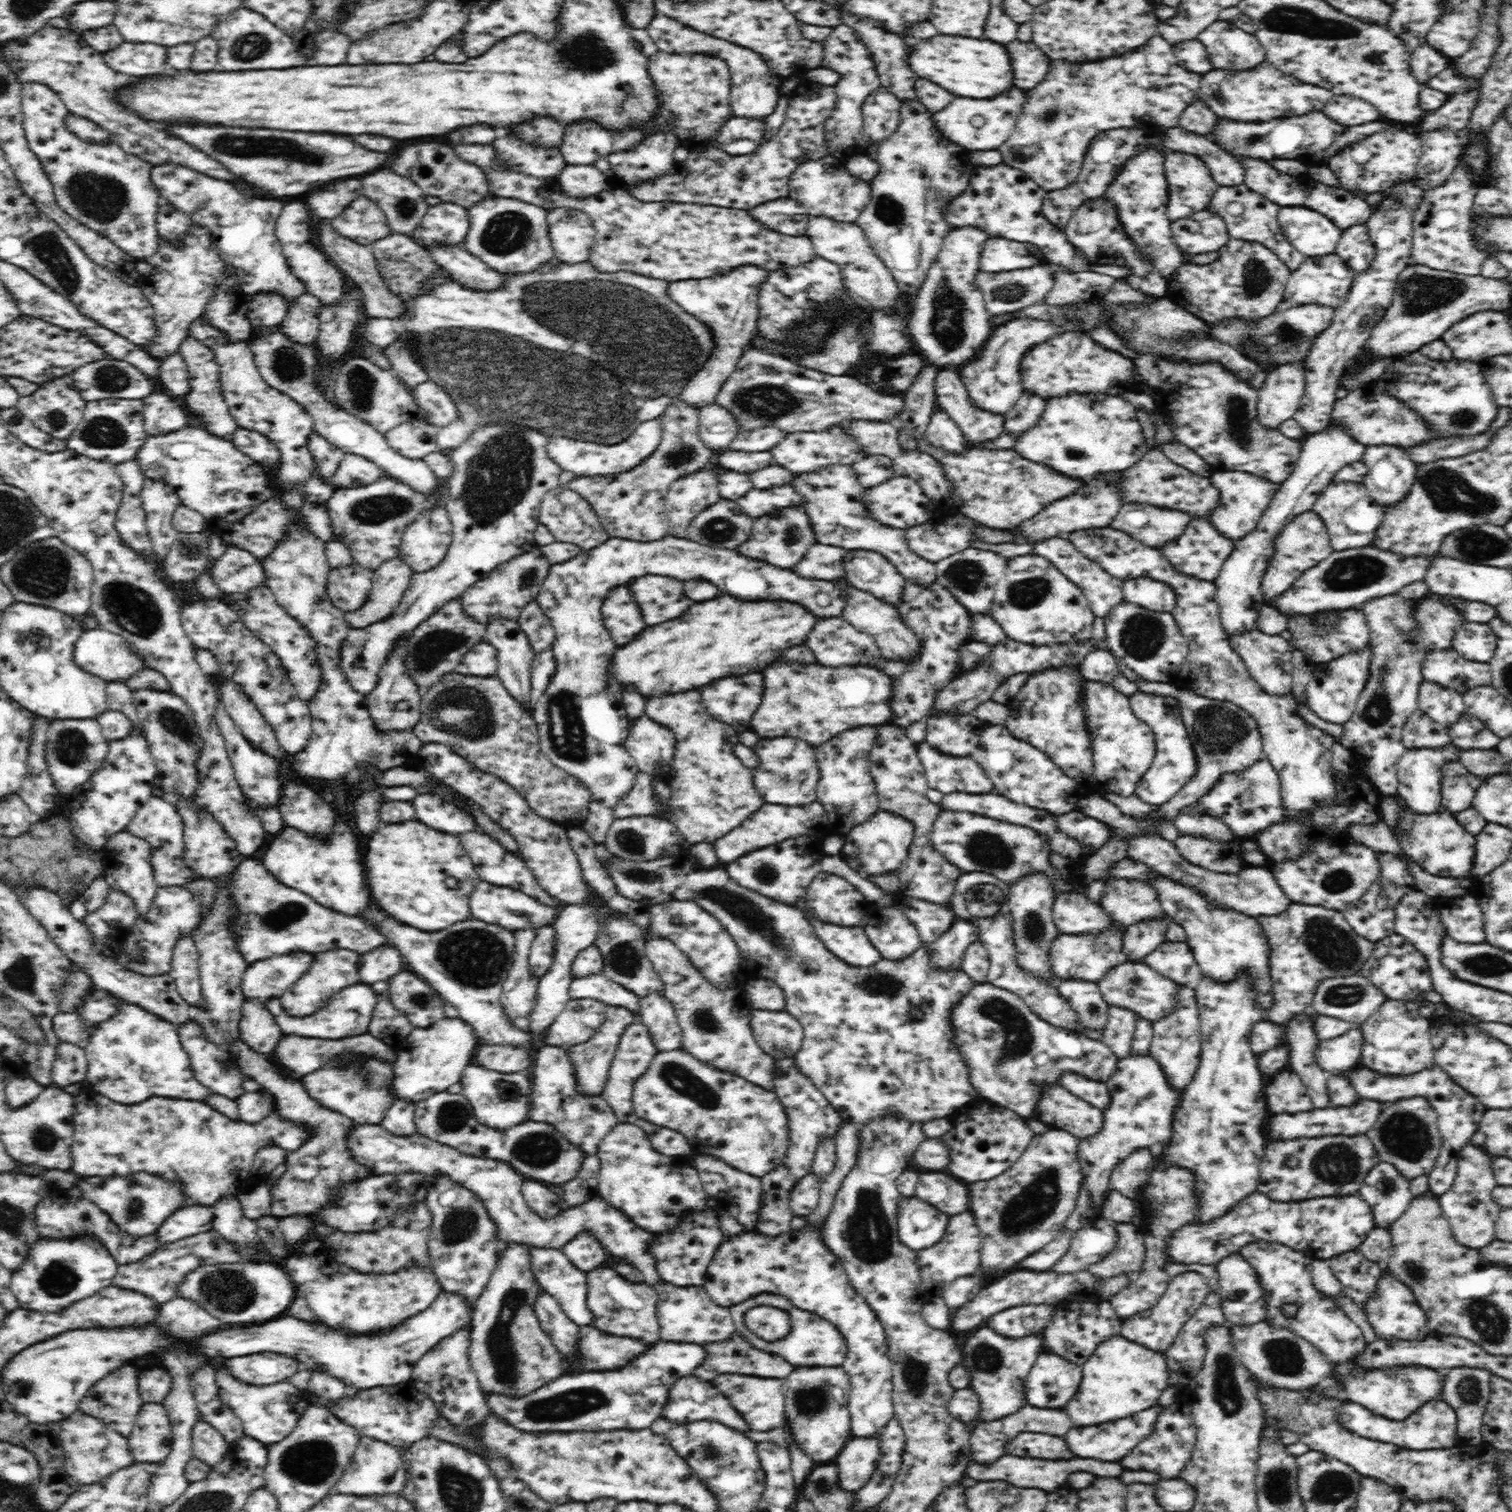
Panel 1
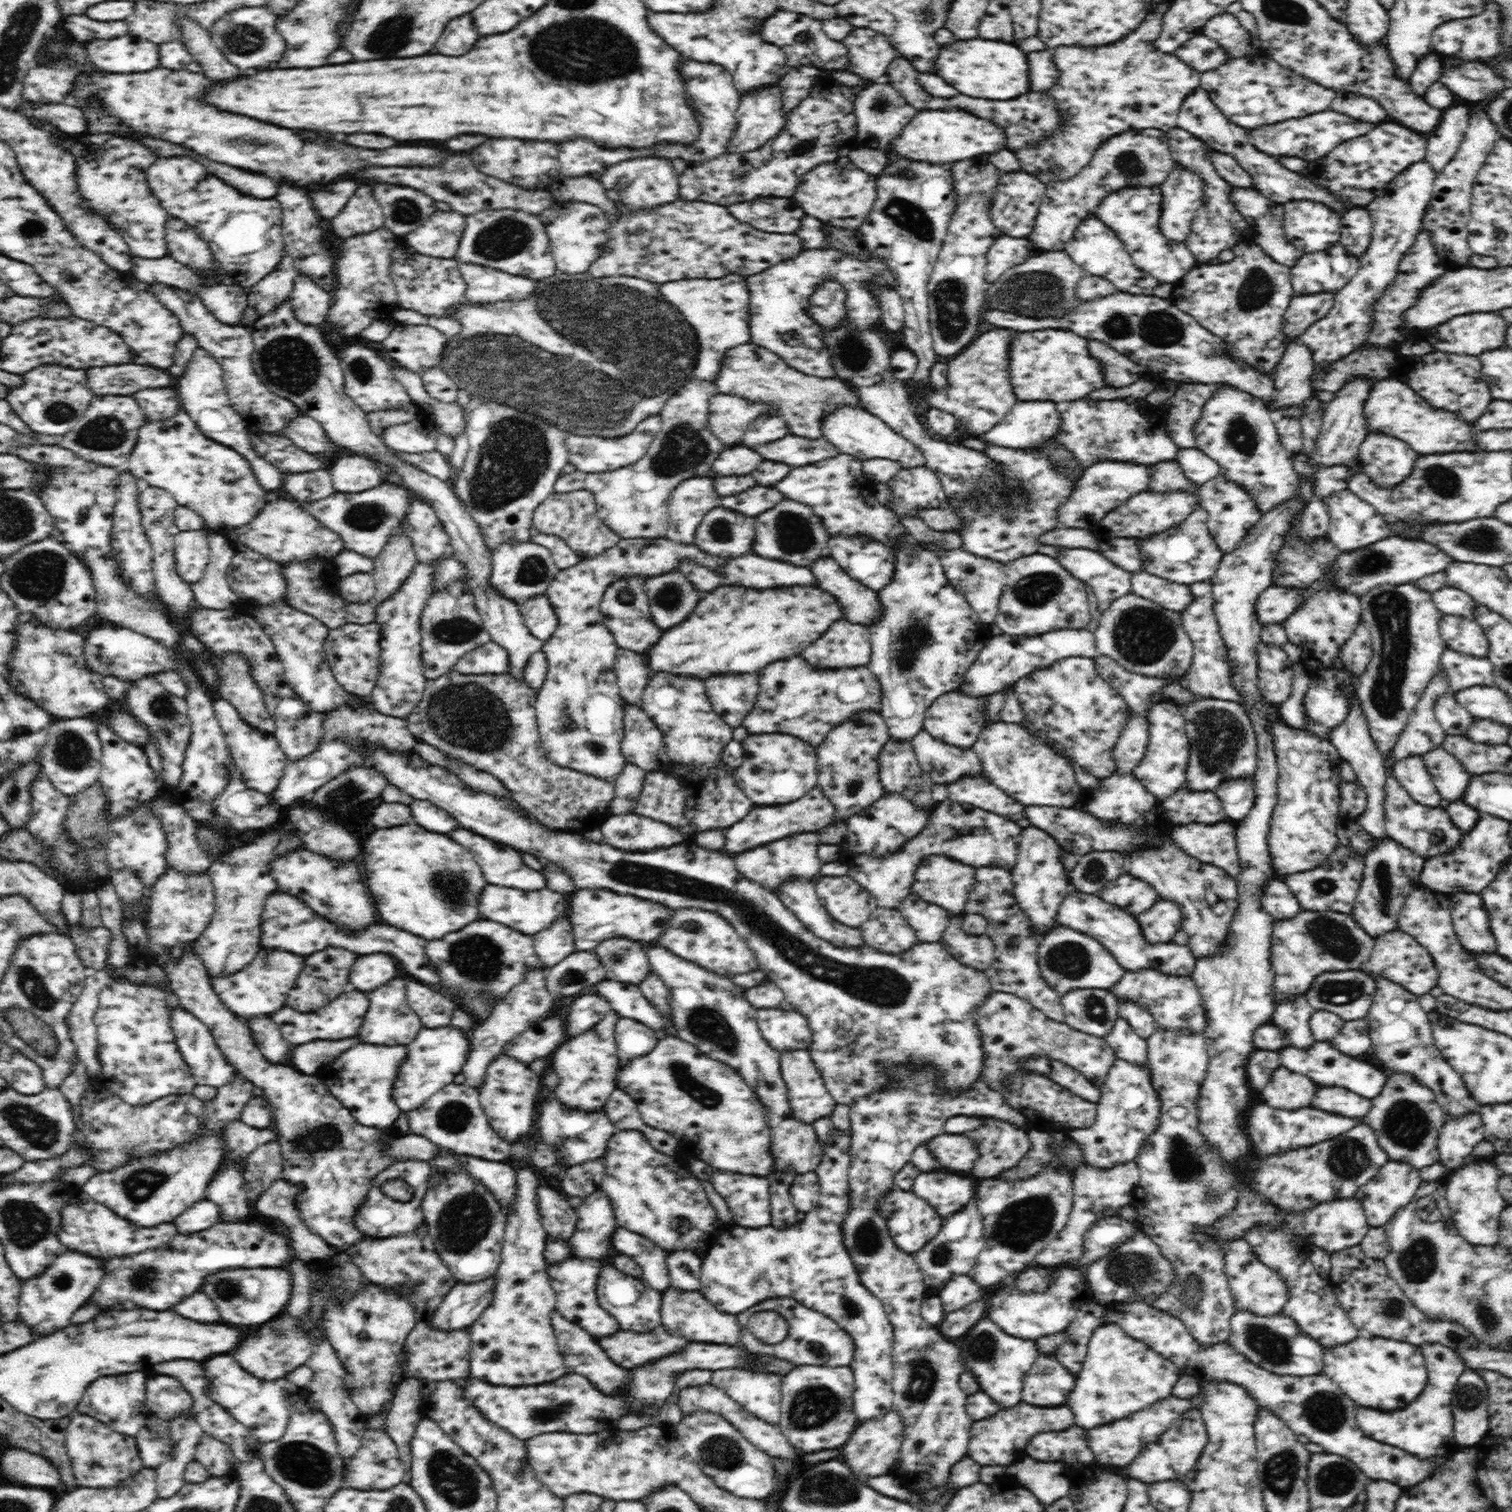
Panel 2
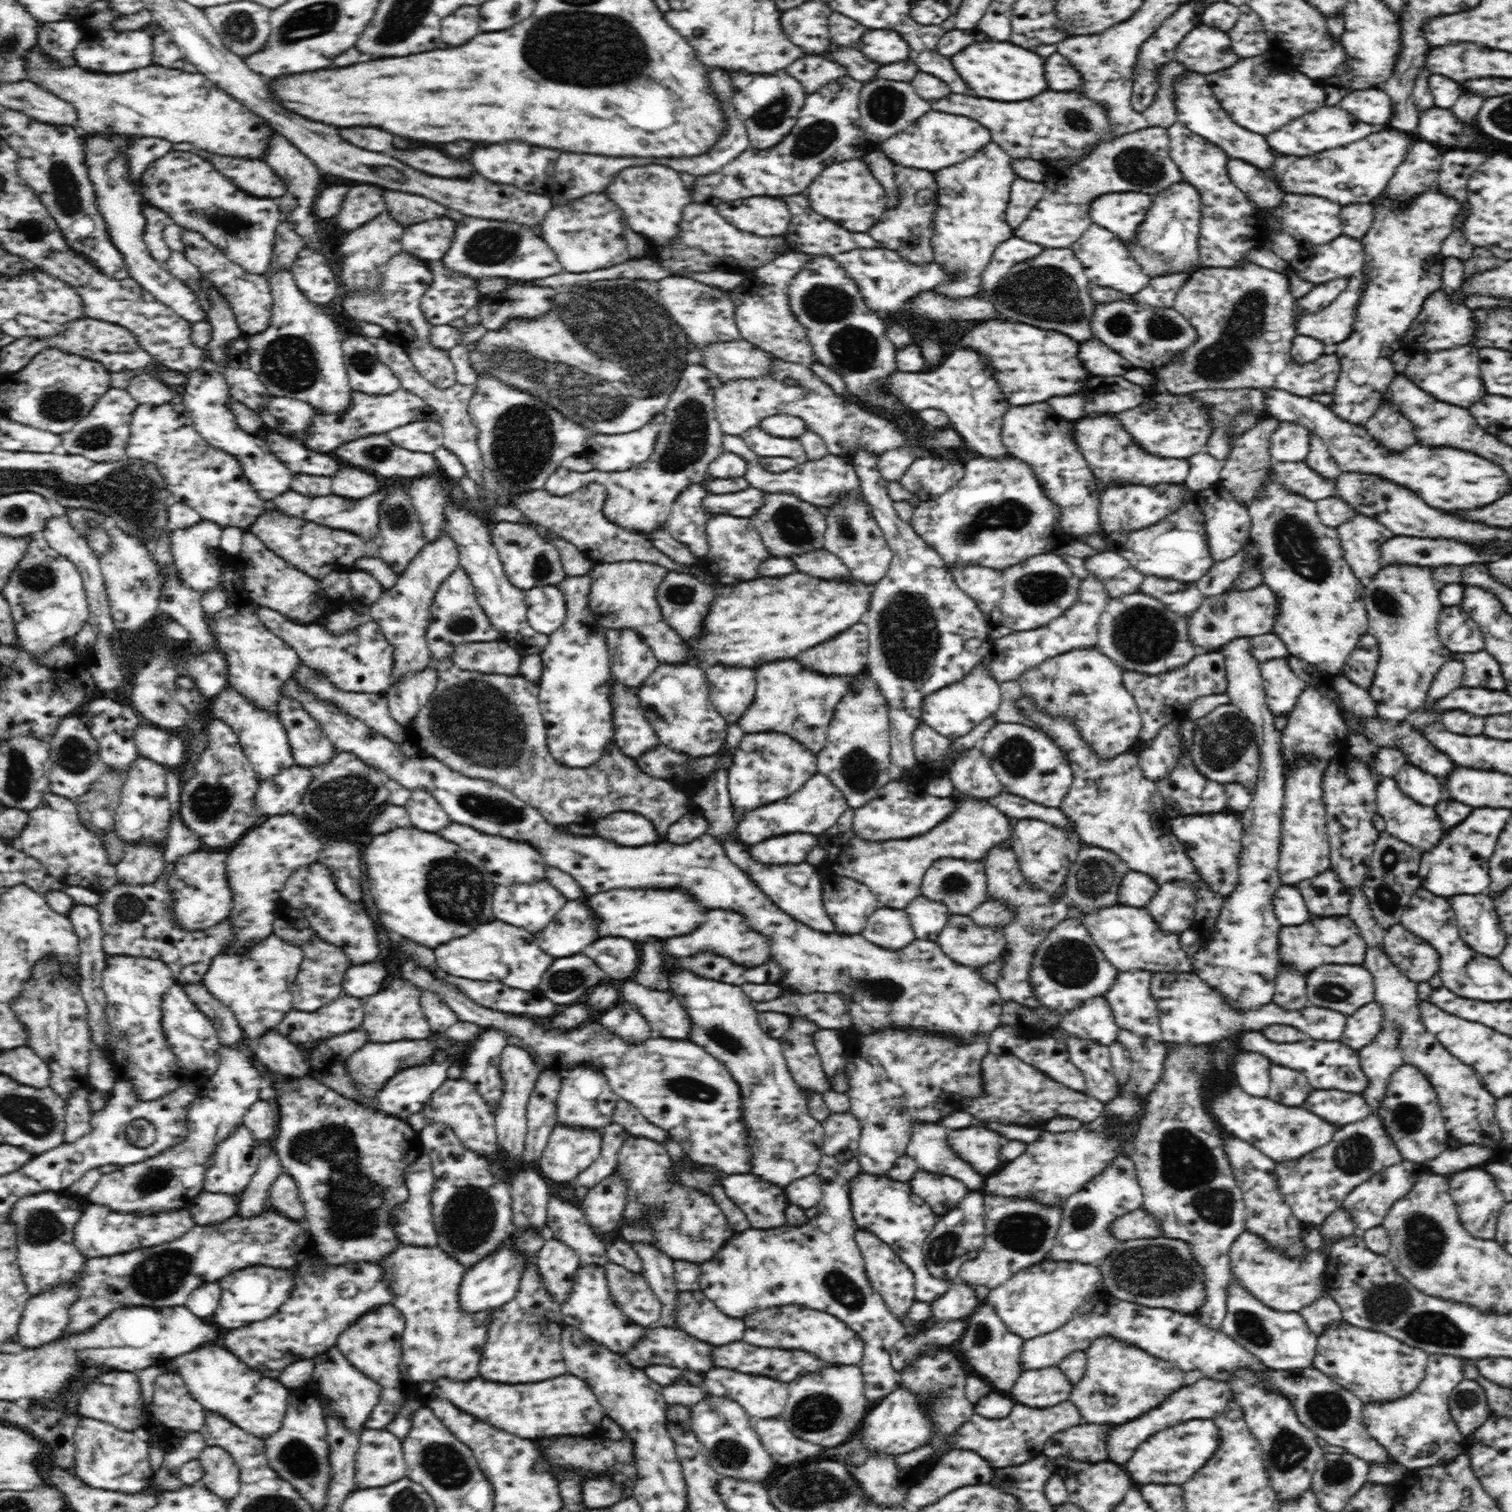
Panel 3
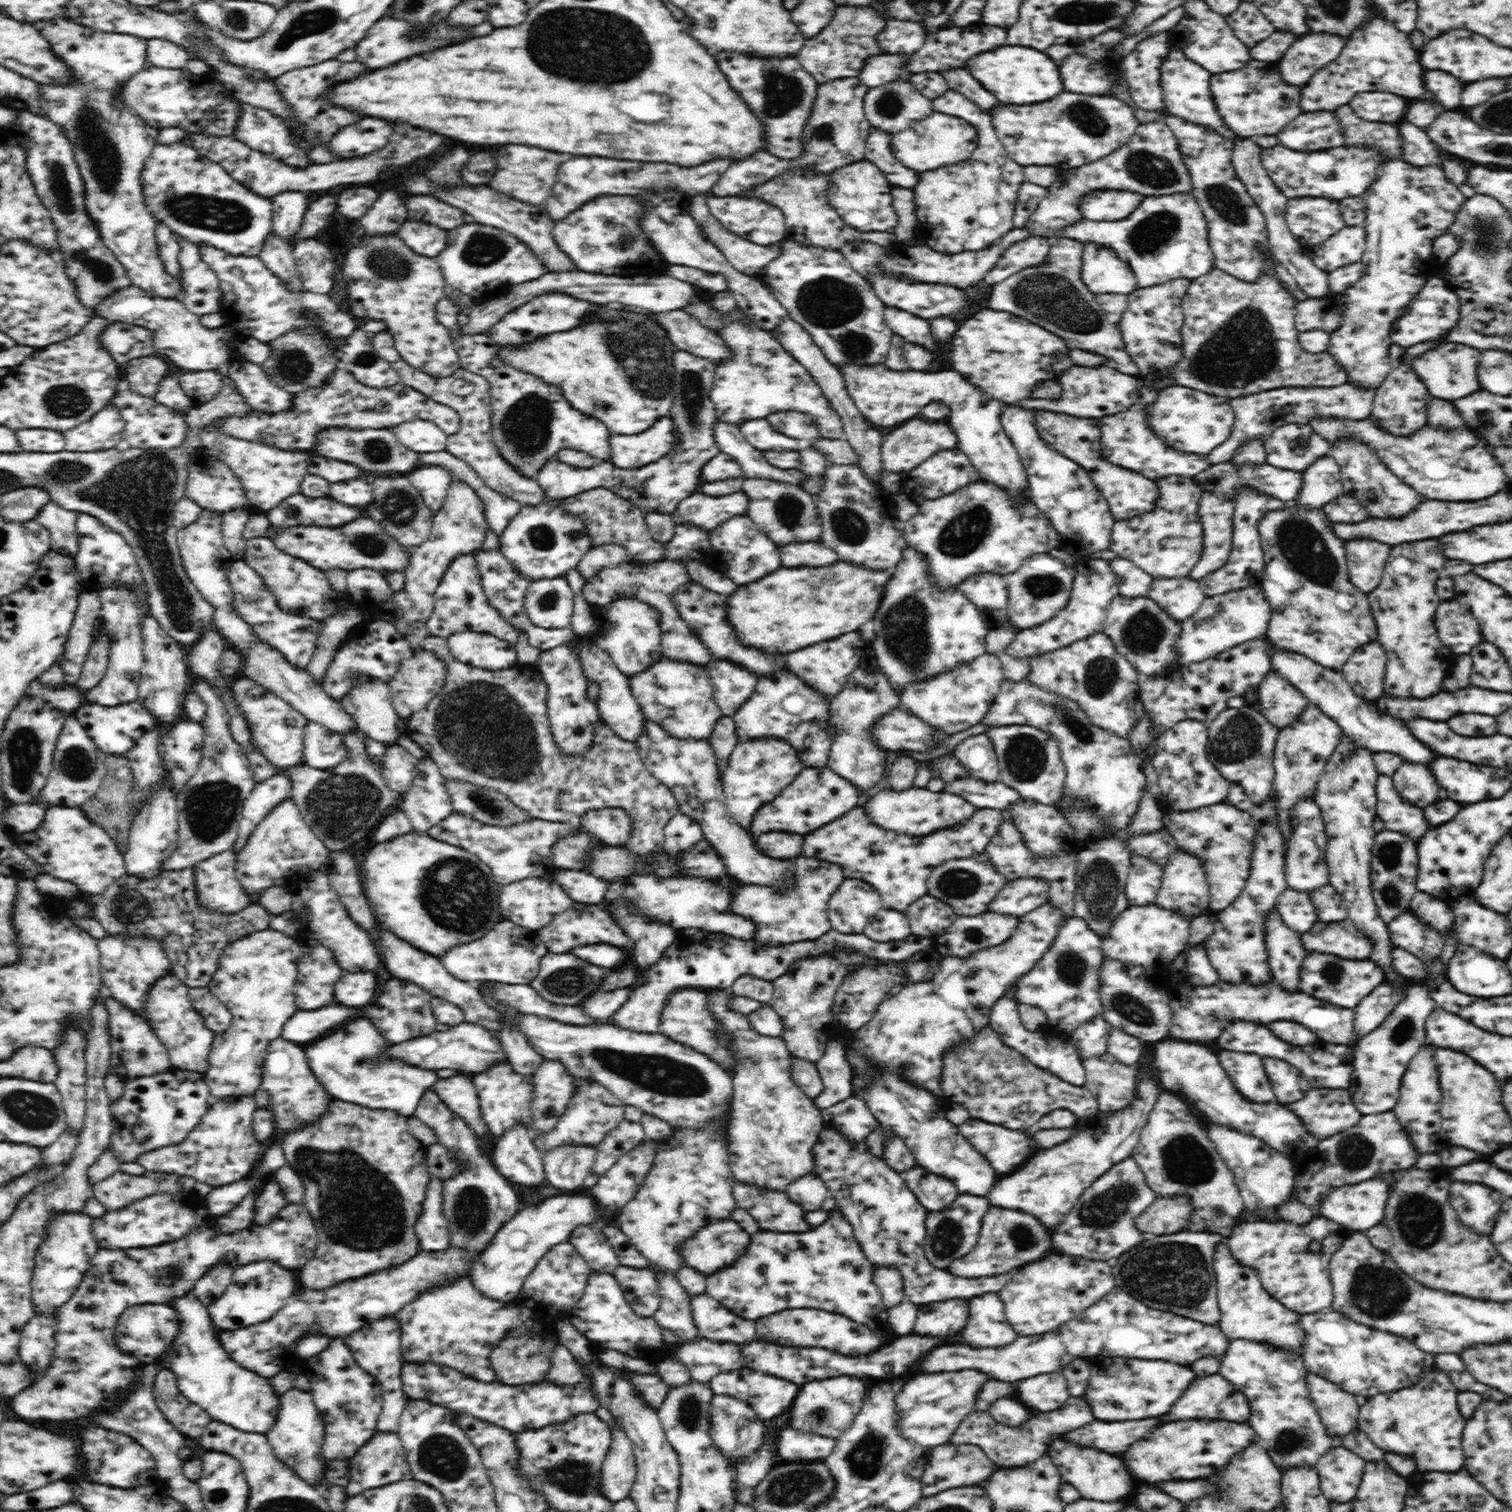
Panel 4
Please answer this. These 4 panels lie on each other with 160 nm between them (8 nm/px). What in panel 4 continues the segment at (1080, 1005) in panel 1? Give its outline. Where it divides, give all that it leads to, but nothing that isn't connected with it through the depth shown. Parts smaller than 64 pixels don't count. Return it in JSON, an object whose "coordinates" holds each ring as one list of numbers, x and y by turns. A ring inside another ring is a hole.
{"coordinates":[[1101,1016,1079,1024,1068,1038,1082,1060,1103,1056,1108,1050,1111,1024]]}

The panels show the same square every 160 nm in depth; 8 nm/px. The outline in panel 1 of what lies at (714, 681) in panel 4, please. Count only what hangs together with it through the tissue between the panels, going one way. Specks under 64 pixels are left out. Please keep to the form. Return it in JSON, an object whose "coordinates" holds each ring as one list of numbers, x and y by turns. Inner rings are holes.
{"coordinates":[[751,672,746,676,716,680,700,690,702,706,709,716,740,728,742,733,744,728,749,728,748,722,760,706,764,690,762,678,760,672]]}

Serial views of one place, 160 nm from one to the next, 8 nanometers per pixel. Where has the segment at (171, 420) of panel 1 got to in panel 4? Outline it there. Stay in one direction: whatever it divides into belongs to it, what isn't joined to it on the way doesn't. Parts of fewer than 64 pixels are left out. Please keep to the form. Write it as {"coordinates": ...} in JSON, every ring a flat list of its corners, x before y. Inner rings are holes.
{"coordinates":[[151,355,131,359,123,377,128,381,132,392,154,399,160,380,166,375,168,375,168,364]]}

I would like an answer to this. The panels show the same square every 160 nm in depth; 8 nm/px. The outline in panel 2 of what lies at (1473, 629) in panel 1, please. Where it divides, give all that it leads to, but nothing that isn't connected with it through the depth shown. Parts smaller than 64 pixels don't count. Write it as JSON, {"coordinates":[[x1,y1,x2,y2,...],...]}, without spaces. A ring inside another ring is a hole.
{"coordinates":[[1443,614,1439,622,1439,633,1448,648,1468,656,1487,658,1488,639,1475,620]]}

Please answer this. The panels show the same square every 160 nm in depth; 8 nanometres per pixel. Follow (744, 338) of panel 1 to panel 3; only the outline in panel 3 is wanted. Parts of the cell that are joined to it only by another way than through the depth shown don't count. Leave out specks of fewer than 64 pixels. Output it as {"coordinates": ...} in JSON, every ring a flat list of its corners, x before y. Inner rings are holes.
{"coordinates":[[676,275,658,280,657,288,660,291,658,304,665,308,672,321,687,334,688,341,697,348,704,348,716,342,737,341,741,338,735,322,735,307,730,292,708,286,690,277]]}

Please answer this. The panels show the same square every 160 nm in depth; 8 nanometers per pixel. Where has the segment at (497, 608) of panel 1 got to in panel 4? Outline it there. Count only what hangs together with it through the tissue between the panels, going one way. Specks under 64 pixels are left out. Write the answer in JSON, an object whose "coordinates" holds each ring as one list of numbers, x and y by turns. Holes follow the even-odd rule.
{"coordinates":[[550,498,538,506,523,506,499,534,499,551,514,564,520,576,532,581,560,578,592,548,587,530,579,516,566,514,559,499]]}

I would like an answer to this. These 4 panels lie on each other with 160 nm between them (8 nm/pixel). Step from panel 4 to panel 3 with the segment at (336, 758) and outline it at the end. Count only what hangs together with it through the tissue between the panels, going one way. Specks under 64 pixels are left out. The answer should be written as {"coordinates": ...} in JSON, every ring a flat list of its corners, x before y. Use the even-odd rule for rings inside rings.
{"coordinates":[[281,695,275,712,286,729,296,765,311,769,334,758,337,749,300,701]]}

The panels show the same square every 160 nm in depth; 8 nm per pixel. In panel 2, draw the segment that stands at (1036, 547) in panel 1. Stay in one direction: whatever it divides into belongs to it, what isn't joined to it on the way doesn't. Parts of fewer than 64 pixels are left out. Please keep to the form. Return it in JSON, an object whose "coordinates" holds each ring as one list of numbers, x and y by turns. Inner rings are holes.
{"coordinates":[[1063,548,1056,556,1070,575,1092,587,1099,612,1104,612,1117,598,1131,592,1128,574,1095,550]]}

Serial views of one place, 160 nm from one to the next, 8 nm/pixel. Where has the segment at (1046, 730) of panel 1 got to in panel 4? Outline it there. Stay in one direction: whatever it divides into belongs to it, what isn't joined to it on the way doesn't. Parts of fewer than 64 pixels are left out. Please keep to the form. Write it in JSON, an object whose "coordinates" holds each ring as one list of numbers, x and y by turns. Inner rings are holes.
{"coordinates":[[1102,632,1031,658,1026,677,1044,690,1077,702,1091,724,1122,738,1128,739,1130,730,1144,716,1137,682,1145,676,1139,674]]}

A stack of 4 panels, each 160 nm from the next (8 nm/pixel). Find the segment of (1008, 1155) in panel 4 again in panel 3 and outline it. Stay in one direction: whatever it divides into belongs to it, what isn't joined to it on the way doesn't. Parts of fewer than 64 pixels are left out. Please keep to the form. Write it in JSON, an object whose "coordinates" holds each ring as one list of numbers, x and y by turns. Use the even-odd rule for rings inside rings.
{"coordinates":[[968,1126,960,1130,950,1130,948,1136,950,1148,962,1160,966,1160,976,1172,988,1174,1002,1166,998,1160,998,1150,1000,1144,1006,1142,1000,1134,992,1130,992,1128,988,1130,986,1126]]}

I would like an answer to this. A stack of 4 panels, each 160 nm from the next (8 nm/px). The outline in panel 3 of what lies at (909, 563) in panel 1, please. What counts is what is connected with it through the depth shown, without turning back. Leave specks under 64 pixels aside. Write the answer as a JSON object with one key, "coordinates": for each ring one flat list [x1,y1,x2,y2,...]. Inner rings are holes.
{"coordinates":[[723,435,722,446,724,451,736,452,750,464,748,472,746,472,746,480,750,482,752,488,772,493,788,492,788,494,794,494,800,500,813,504,823,511,830,506,838,506,842,492,861,494,860,477,856,474,854,463,849,457,828,453,818,460,800,462,794,467,794,470,788,470,784,474,770,474,758,466,758,456,744,444,744,439,741,436]]}

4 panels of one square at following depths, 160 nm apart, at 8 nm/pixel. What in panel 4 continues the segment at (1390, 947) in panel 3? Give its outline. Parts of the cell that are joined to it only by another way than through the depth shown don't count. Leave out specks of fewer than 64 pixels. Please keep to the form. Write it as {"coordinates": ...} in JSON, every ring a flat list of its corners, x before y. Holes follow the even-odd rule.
{"coordinates":[[1410,910,1387,923,1387,926,1392,944,1410,951,1423,962,1438,958,1444,948,1444,934,1429,928]]}

